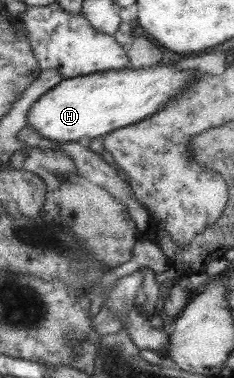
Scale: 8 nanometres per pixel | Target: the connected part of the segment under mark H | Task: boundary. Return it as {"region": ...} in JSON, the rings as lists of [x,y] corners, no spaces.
{"region":[[[153,65],[143,69],[97,72],[61,79],[29,106],[26,124],[40,138],[51,142],[86,144],[91,139],[146,119],[157,108],[195,78],[193,70],[177,72],[173,66]]]}

